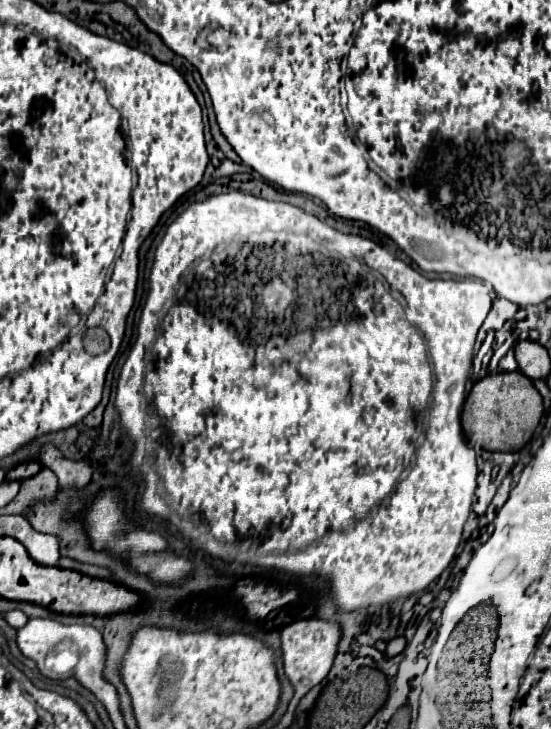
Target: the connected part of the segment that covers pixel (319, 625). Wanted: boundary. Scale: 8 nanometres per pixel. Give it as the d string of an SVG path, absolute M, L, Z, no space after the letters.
M296 620L288 626L284 626L280 632L280 644L282 644L282 660L284 660L284 672L294 686L292 697L286 712L296 712L296 704L316 684L320 684L326 674L332 668L332 660L336 654L336 644L340 640L340 626L336 622L328 620Z

